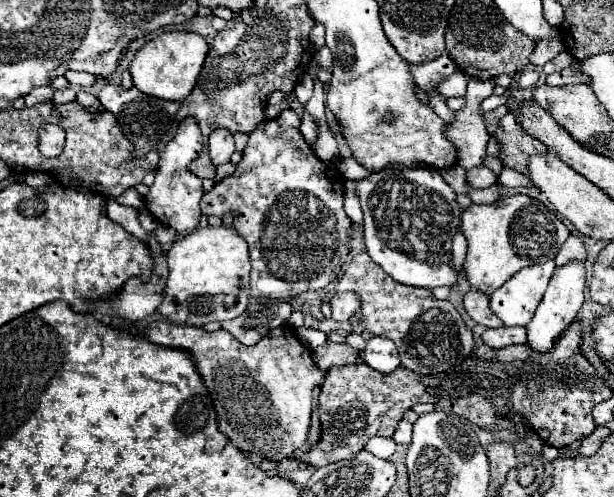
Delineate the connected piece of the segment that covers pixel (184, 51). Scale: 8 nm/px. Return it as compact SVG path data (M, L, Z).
M163 32L135 52L129 66L133 84L137 90L141 90L147 96L155 96L163 100L183 100L197 82L207 50L209 44L205 42L203 36L195 32Z

